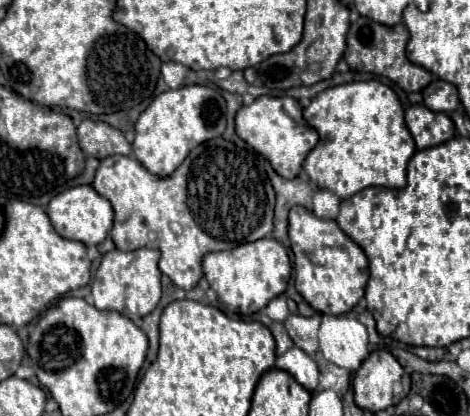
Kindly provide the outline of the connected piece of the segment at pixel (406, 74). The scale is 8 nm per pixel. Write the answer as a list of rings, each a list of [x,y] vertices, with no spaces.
[[[358,17],[348,31],[346,39],[348,47],[344,53],[344,61],[352,71],[364,71],[364,73],[374,73],[388,77],[394,81],[400,89],[404,91],[422,91],[432,83],[432,73],[426,71],[424,67],[418,67],[406,59],[406,43],[408,43],[408,29],[400,23],[394,27],[380,25],[376,21],[370,21],[366,17]]]

